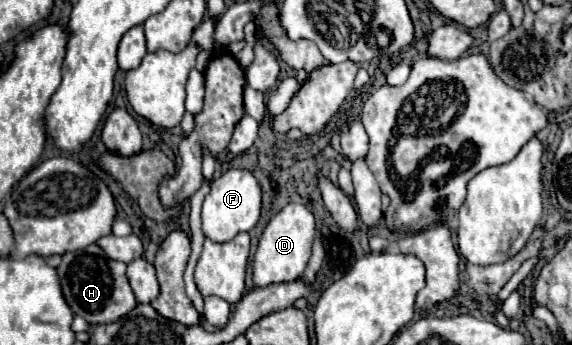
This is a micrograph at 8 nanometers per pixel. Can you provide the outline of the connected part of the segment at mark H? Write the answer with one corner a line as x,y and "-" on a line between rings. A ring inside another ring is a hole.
96,244
62,254
62,262
56,270
64,300
68,302
72,314
82,316
92,326
116,322
136,306
136,296
126,278
126,264
108,258

